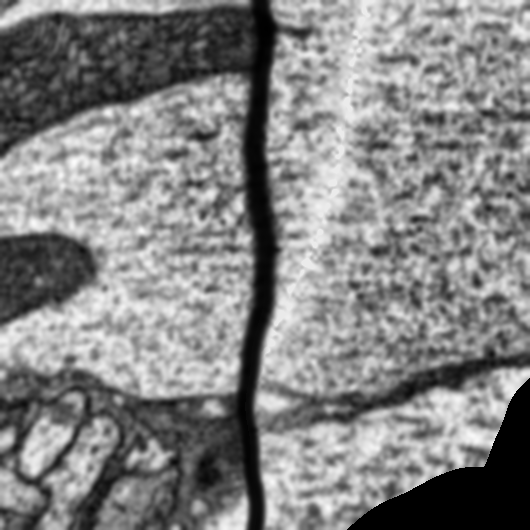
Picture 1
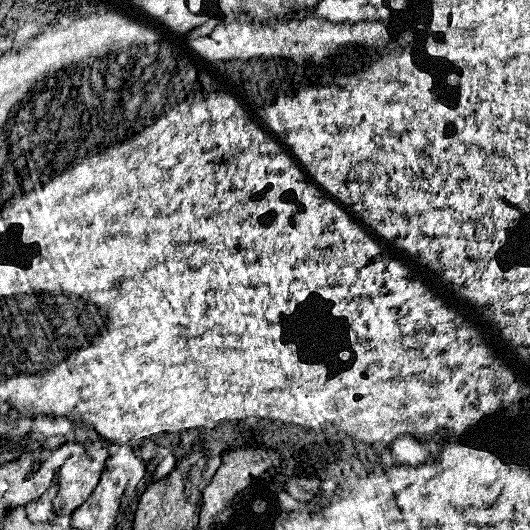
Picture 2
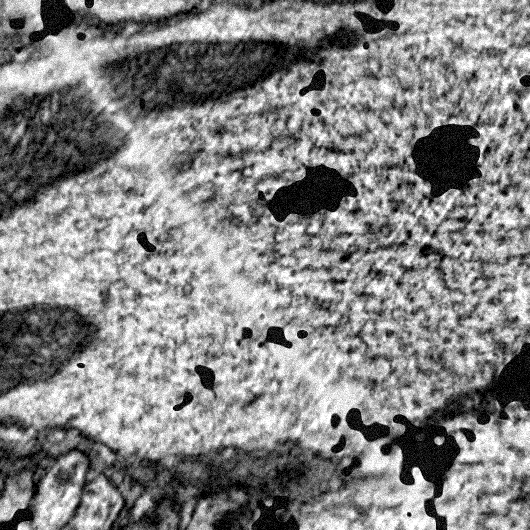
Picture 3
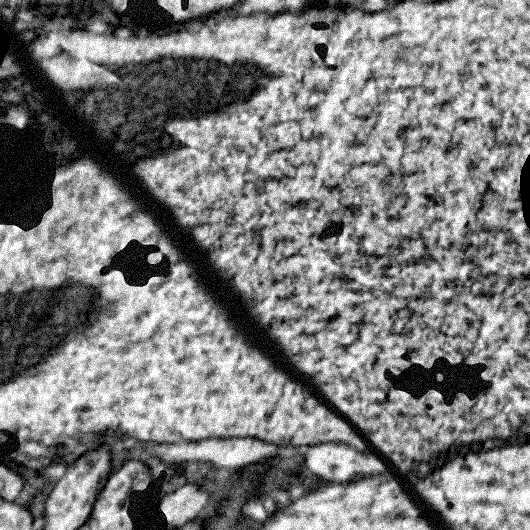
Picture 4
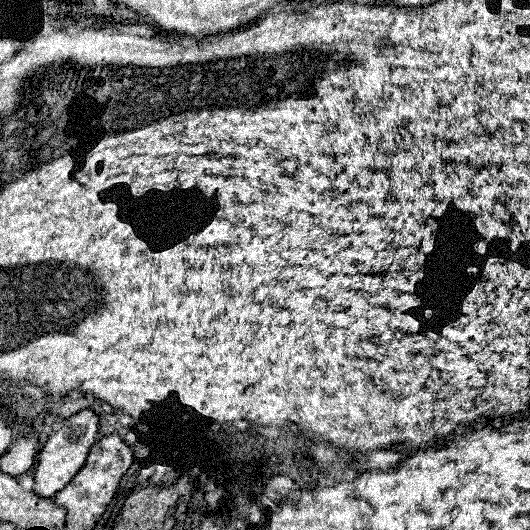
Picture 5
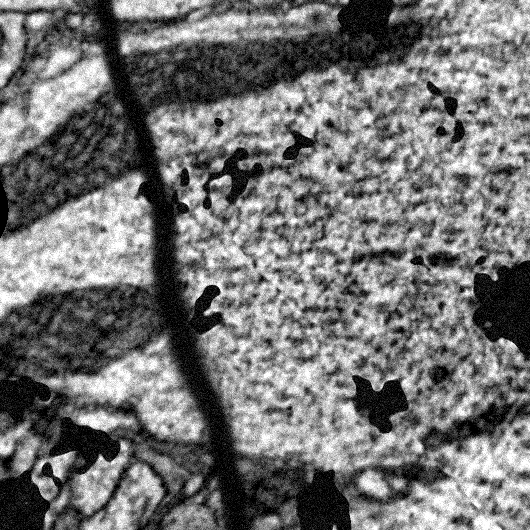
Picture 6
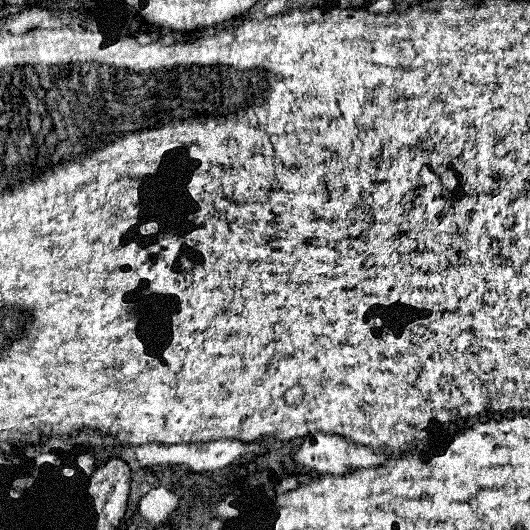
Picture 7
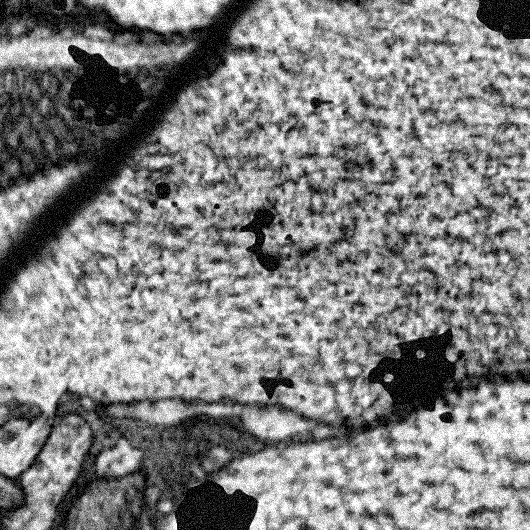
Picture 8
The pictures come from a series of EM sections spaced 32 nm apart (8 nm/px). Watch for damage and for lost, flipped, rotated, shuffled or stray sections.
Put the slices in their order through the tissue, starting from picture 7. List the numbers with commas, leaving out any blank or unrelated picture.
7, 4, 8, 1, 5, 3, 2, 6

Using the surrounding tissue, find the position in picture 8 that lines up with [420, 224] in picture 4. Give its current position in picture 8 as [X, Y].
[418, 185]

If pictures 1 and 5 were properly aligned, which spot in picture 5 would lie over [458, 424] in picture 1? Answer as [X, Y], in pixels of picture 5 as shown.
[494, 462]

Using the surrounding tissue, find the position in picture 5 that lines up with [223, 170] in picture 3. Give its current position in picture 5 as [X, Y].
[289, 173]

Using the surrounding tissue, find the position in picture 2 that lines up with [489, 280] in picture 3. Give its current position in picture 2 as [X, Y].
[513, 316]

